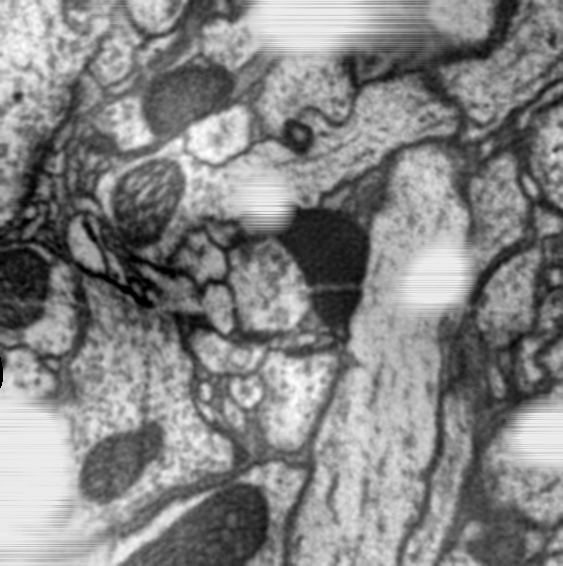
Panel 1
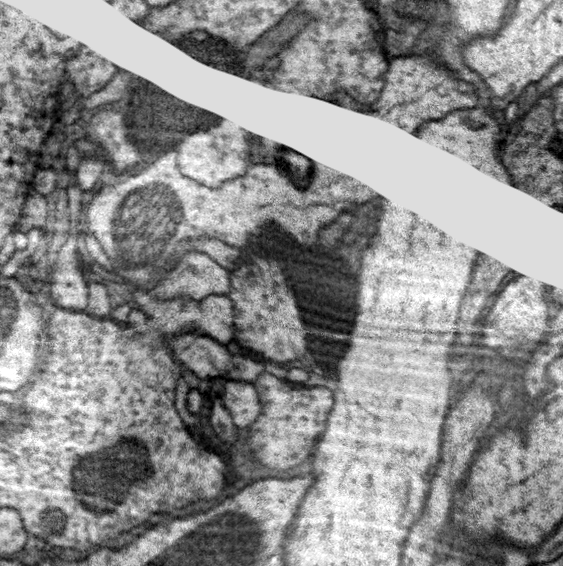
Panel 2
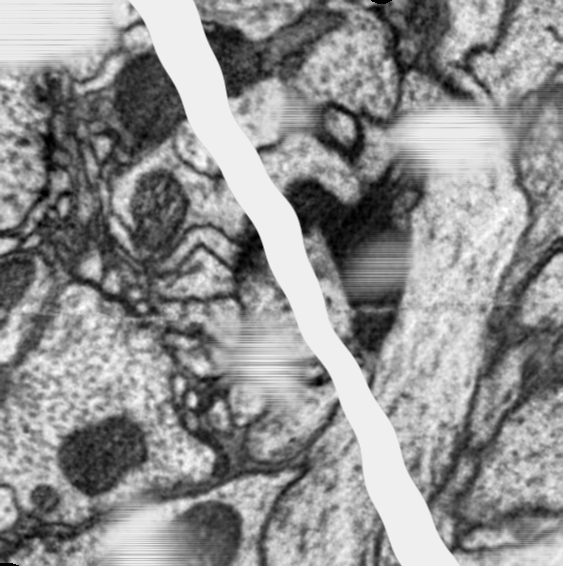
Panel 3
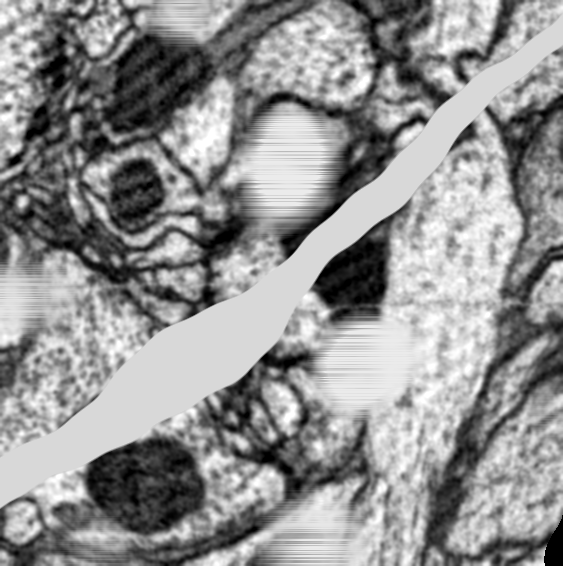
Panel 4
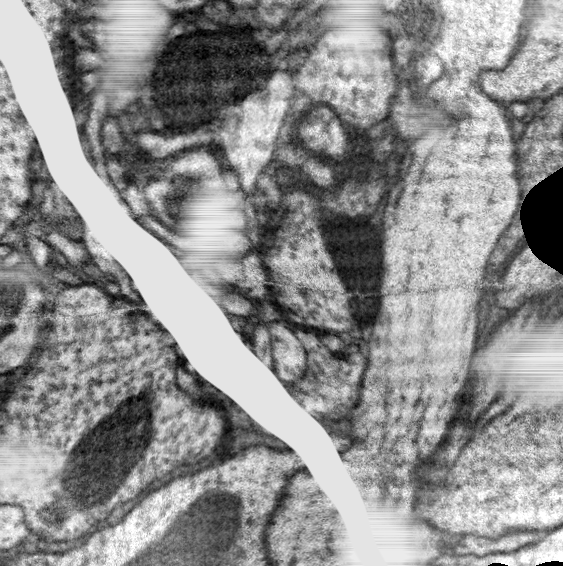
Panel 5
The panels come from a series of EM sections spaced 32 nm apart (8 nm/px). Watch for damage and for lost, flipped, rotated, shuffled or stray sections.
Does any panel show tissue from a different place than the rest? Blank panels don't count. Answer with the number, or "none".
none

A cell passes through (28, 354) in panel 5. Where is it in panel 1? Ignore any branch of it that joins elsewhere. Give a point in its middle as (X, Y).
(28, 298)

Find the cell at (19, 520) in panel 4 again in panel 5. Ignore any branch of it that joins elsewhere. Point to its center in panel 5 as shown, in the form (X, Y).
(7, 529)

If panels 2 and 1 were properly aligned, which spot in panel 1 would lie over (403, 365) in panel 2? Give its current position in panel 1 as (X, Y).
(404, 323)

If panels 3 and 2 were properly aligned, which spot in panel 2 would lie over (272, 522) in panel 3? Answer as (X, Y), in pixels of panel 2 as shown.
(295, 524)

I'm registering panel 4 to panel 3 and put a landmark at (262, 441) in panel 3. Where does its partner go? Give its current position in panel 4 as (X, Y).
(316, 451)

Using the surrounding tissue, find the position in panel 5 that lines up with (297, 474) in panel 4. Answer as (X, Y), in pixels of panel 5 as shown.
(233, 432)

